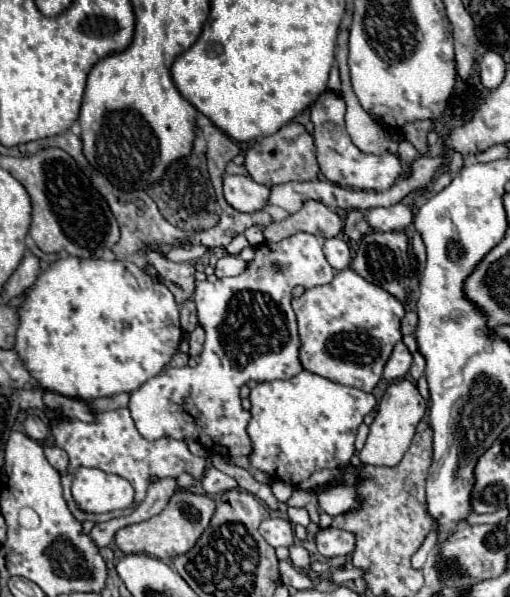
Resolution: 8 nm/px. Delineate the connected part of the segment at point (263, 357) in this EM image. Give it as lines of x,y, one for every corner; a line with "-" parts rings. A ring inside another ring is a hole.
299,232
283,242
263,242
255,248
255,258
247,264
245,272
233,278
223,278
217,282
197,282
195,288
195,306
199,324
205,330
205,346
199,356
195,368
175,370
167,368
159,376
147,380
139,390
131,392
129,410
137,424
137,430
147,440
157,440
163,436
175,440
195,440
205,450
221,454
221,456
251,456
253,446
247,434
247,424
251,414
243,410
239,390
249,380
265,382
275,378
293,378
303,372
303,364
299,360
299,328
297,316
291,308
291,292
295,286
313,288
321,284
329,284
333,280
333,268
325,260
323,240
319,236

